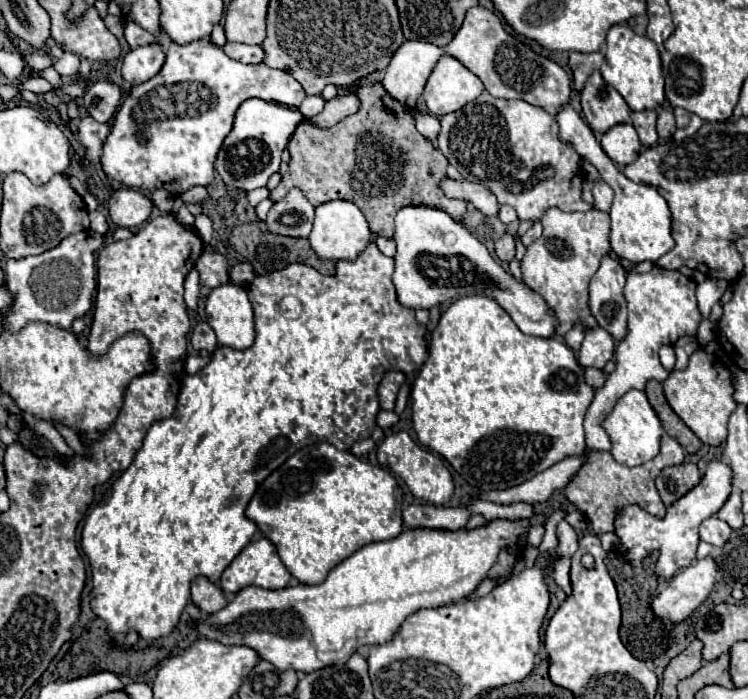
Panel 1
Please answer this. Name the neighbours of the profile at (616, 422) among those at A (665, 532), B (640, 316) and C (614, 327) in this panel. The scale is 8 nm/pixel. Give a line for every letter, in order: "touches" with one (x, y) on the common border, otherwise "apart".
A: apart
B: touches (611, 409)
C: apart

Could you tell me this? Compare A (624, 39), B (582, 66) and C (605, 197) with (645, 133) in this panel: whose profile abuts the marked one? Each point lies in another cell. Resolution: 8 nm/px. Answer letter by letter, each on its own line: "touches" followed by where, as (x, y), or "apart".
A: touches (644, 109)
B: apart
C: apart

